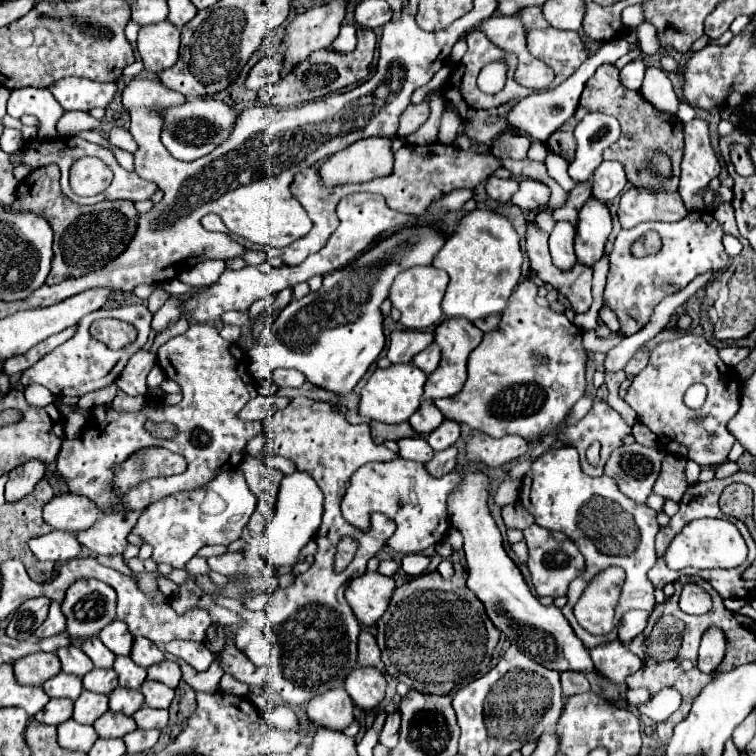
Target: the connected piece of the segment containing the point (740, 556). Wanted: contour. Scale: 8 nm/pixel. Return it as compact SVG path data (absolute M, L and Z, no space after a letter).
M700 518L688 522L670 542L664 562L669 567L677 567L677 570L684 569L688 566L698 569L729 569L740 566L746 560L748 548L738 532L738 528L730 520L714 520L714 518Z

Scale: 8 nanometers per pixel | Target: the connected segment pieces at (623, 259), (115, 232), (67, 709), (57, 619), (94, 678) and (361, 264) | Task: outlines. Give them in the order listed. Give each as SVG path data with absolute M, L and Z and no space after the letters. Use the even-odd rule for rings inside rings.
M706 210L702 212L690 212L680 222L644 222L630 230L620 230L614 248L610 252L610 272L604 288L604 304L618 316L620 330L618 334L622 338L628 338L642 330L650 318L654 308L670 294L676 294L678 290L686 288L698 274L704 274L708 270L720 272L728 266L730 258L724 252L722 246L722 228L714 220L714 216ZM654 230L662 238L662 248L654 256L634 258L630 254L630 244L640 238L644 232Z
M48 164L32 170L24 180L20 180L14 202L4 206L6 212L32 212L42 216L54 230L54 258L52 270L46 284L58 284L66 278L84 276L92 270L104 266L104 262L116 258L124 246L132 240L136 230L136 208L128 200L120 202L100 202L94 206L80 206L68 200L60 190L58 166Z
M52 698L44 710L40 710L34 718L38 722L44 722L44 724L52 724L52 726L58 726L66 720L72 718L72 708L74 708L74 702L68 700L68 698Z
M52 602L50 604L50 612L48 612L48 618L46 622L36 630L36 636L38 638L48 638L48 636L54 636L54 634L62 634L66 630L66 618L60 610L60 604L58 602Z
M94 668L82 678L82 682L84 682L84 688L90 692L108 694L118 686L118 674L112 668L106 668L106 670Z
M432 224L406 226L376 242L346 268L324 276L324 284L318 292L292 300L270 324L272 336L248 350L250 374L256 380L266 380L276 368L294 368L300 370L310 384L334 392L336 396L346 396L384 350L386 336L382 332L384 316L380 304L388 298L394 278L412 266L432 264L442 246L444 236Z

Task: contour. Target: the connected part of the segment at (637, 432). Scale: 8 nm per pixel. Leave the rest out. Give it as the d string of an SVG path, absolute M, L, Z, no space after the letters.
M634 424L634 426L632 426L632 436L636 438L638 444L644 444L644 446L656 446L656 434L650 432L644 424Z

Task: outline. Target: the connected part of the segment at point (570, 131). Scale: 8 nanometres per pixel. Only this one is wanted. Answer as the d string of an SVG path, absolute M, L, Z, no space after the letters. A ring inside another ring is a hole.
M602 64L594 76L586 82L584 92L580 96L578 102L578 110L576 114L564 122L548 140L548 150L562 156L566 162L570 162L574 158L574 126L576 122L580 122L588 112L604 112L610 116L616 116L616 120L622 126L622 136L620 140L610 146L608 150L604 150L604 160L616 160L624 166L626 178L632 186L644 186L644 188L664 188L668 192L678 190L678 178L680 178L680 162L682 162L682 122L678 116L670 116L664 114L660 110L656 110L650 102L644 100L644 96L640 92L636 94L628 94L628 90L620 84L618 78L618 68L614 64ZM656 150L662 150L664 154L672 156L672 172L668 178L662 178L658 174L654 174L648 166L648 160L654 156Z

